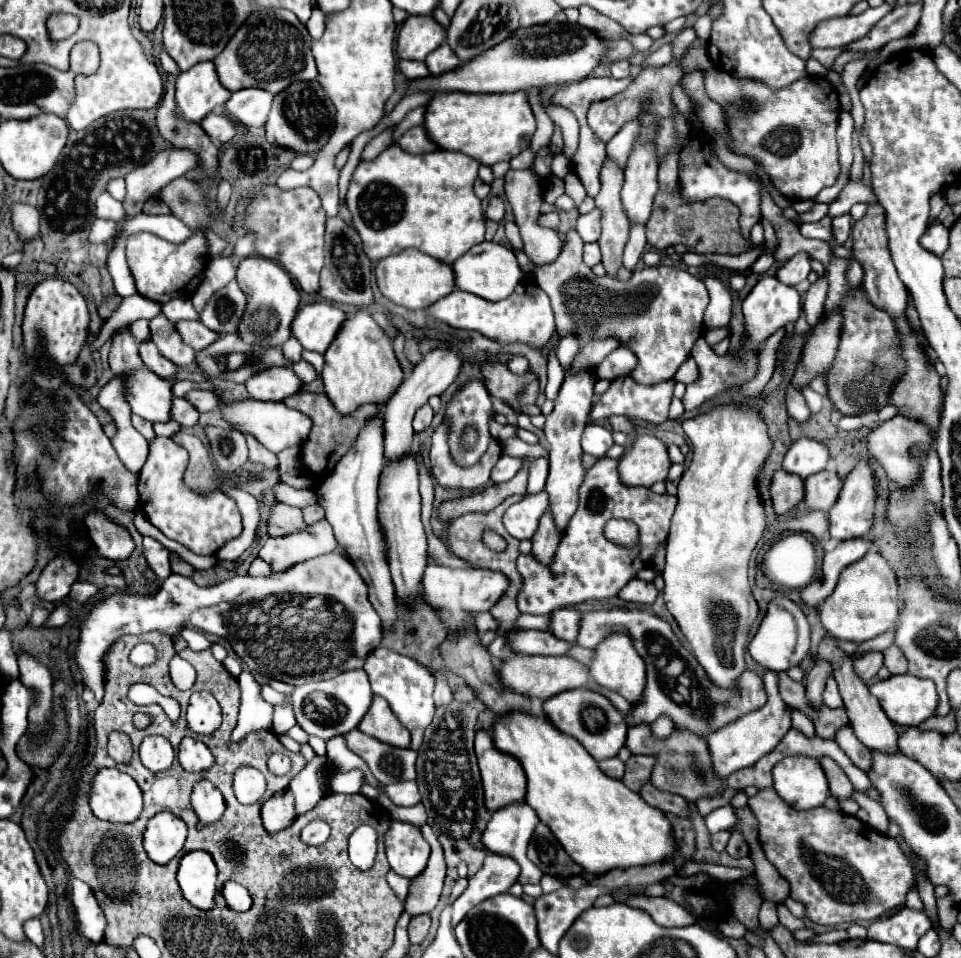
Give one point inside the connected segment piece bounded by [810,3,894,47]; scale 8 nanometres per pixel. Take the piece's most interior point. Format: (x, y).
(840, 32)

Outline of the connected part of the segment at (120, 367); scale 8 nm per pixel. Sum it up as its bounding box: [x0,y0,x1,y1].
[110,331,144,379]

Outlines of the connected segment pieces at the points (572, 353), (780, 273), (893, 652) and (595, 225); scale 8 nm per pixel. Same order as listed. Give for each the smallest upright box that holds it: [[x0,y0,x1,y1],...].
[[556,333,582,367],[776,253,812,287],[884,645,908,675],[576,207,602,241]]

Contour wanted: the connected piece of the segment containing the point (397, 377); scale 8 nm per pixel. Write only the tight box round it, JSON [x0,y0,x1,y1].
[322,309,404,413]

